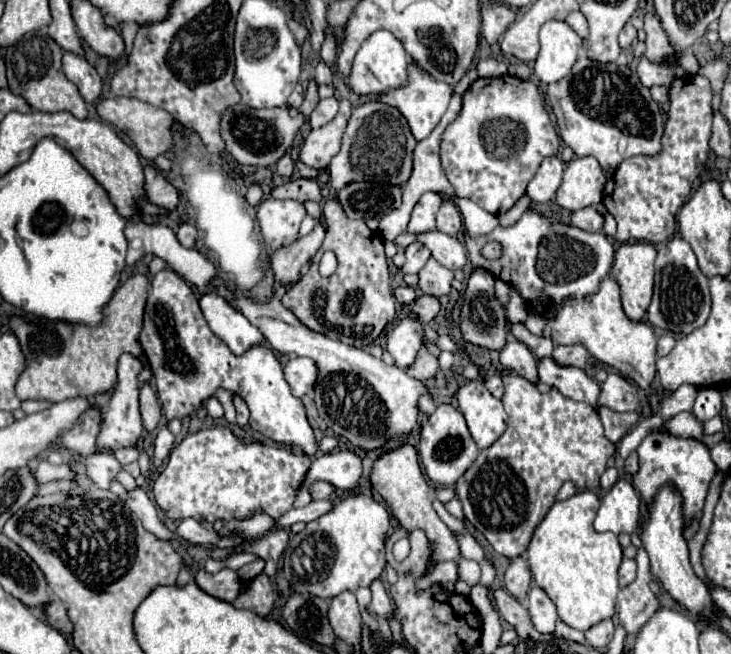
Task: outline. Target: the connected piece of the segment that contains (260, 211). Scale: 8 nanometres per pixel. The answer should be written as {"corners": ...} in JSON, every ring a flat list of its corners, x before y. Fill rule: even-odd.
{"corners":[[265,199,257,207,257,219,261,225,263,243,267,255,271,257,277,249,291,245,299,239,299,225,305,217,305,207,301,201,291,199]]}

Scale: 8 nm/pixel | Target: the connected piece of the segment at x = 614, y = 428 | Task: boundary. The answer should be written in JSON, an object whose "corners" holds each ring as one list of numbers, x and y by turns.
{"corners":[[609,407,599,409,601,423,605,427,605,437,611,443,619,443,621,437,639,421,639,413,613,413]]}

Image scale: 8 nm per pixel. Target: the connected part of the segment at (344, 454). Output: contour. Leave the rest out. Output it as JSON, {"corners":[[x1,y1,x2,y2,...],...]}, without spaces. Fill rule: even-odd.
{"corners":[[333,451,313,459,303,487,311,487,315,481,327,481,337,491,351,491,361,479,361,457,353,451]]}

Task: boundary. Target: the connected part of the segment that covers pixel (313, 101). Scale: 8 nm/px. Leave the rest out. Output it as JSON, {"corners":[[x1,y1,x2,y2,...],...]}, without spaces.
{"corners":[[311,81,311,83,309,83,309,87,307,87,307,93,305,93,305,101,303,101,303,105,299,107,299,113,303,113,303,115,305,115,305,119,309,121,309,115,311,115,311,111,317,107,317,103,319,103,317,83,315,83,315,81]]}

